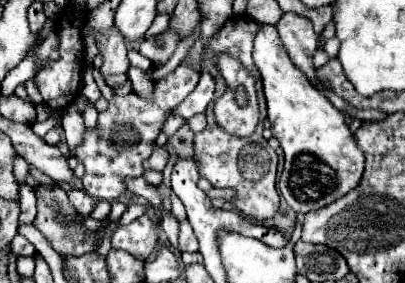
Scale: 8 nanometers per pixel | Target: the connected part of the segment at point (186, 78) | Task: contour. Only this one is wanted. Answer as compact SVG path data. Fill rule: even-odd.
M182 62L174 72L154 82L152 98L144 98L136 92L130 92L128 96L112 96L108 108L98 114L96 130L86 130L82 144L68 150L68 156L74 156L84 164L86 176L82 178L82 184L94 200L114 202L126 192L128 178L138 178L144 174L142 164L150 158L156 146L156 136L162 132L166 118L196 88L198 80L200 72Z

